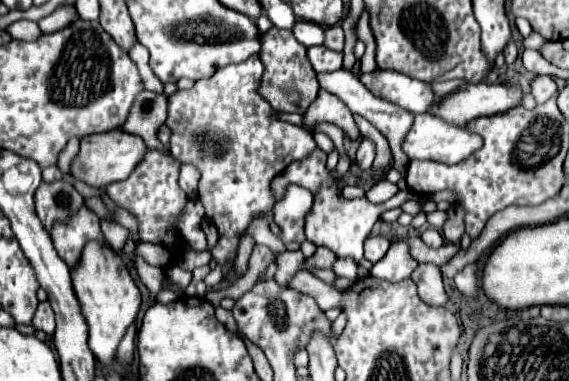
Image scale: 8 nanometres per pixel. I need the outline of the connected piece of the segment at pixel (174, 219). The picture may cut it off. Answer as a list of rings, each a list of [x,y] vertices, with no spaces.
[[[149,150],[145,162],[137,166],[137,170],[123,182],[113,182],[105,188],[109,198],[123,210],[131,212],[139,222],[139,240],[151,242],[155,246],[167,248],[171,254],[181,248],[181,230],[179,220],[187,206],[187,194],[177,184],[179,176],[179,162],[163,152]]]

